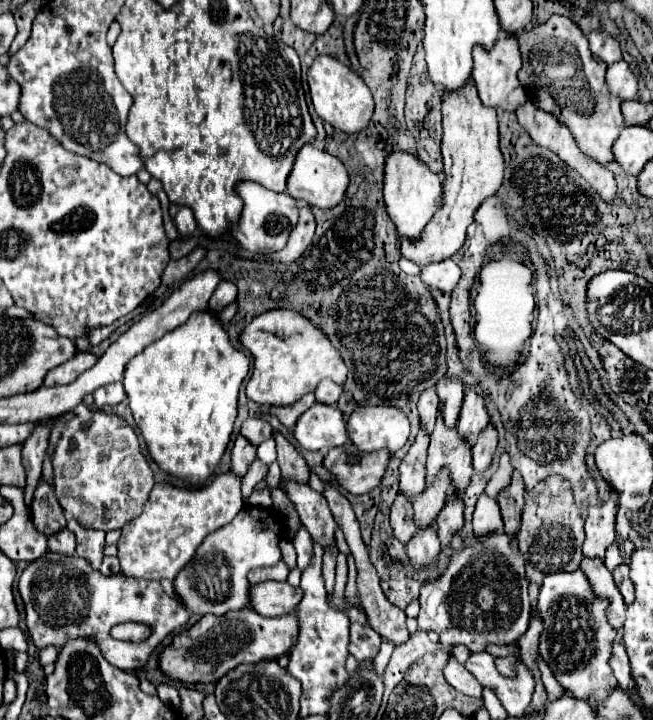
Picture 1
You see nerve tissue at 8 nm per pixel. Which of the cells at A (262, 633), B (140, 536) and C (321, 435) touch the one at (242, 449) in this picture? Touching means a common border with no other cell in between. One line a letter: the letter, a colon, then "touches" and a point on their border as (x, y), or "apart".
A: apart
B: touches (236, 474)
C: apart

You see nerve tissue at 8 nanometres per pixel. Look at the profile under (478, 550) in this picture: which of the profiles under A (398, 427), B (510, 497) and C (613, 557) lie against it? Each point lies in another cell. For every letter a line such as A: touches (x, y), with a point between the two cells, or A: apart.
A: apart
B: touches (508, 535)
C: apart

